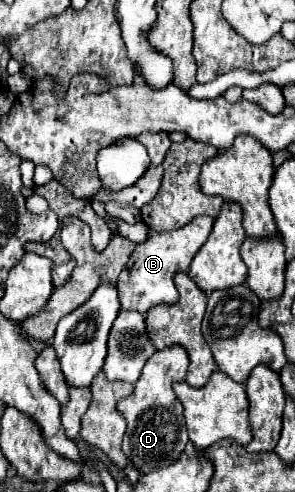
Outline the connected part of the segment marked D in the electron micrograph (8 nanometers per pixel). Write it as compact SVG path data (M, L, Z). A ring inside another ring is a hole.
M170 346L158 350L144 366L134 392L118 402L118 412L126 418L128 430L124 434L124 454L140 474L170 466L180 458L188 444L188 430L184 422L184 410L178 402L172 384L184 380L188 372L188 352L184 346Z

